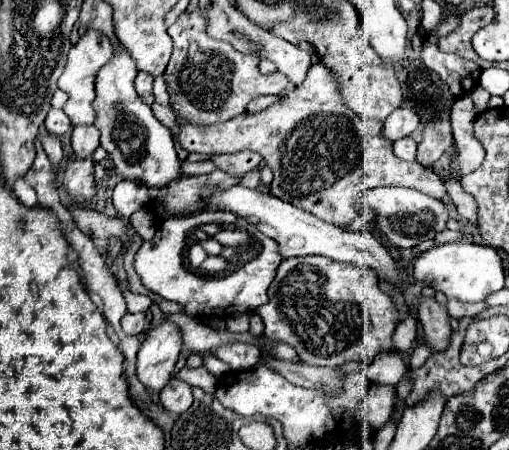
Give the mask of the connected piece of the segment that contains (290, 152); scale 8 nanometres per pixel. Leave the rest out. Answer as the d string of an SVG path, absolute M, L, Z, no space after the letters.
M321 62L313 64L305 82L295 86L277 104L257 114L239 114L239 118L231 122L215 126L177 126L171 106L153 102L151 110L167 128L179 130L179 144L187 152L235 154L251 150L261 154L275 174L271 184L273 196L341 228L349 226L359 216L359 198L371 188L401 186L415 188L435 198L445 196L445 186L431 168L405 162L393 154L391 142L385 142L381 134L381 120L359 118L347 108L339 78L327 70L327 66L321 66Z

